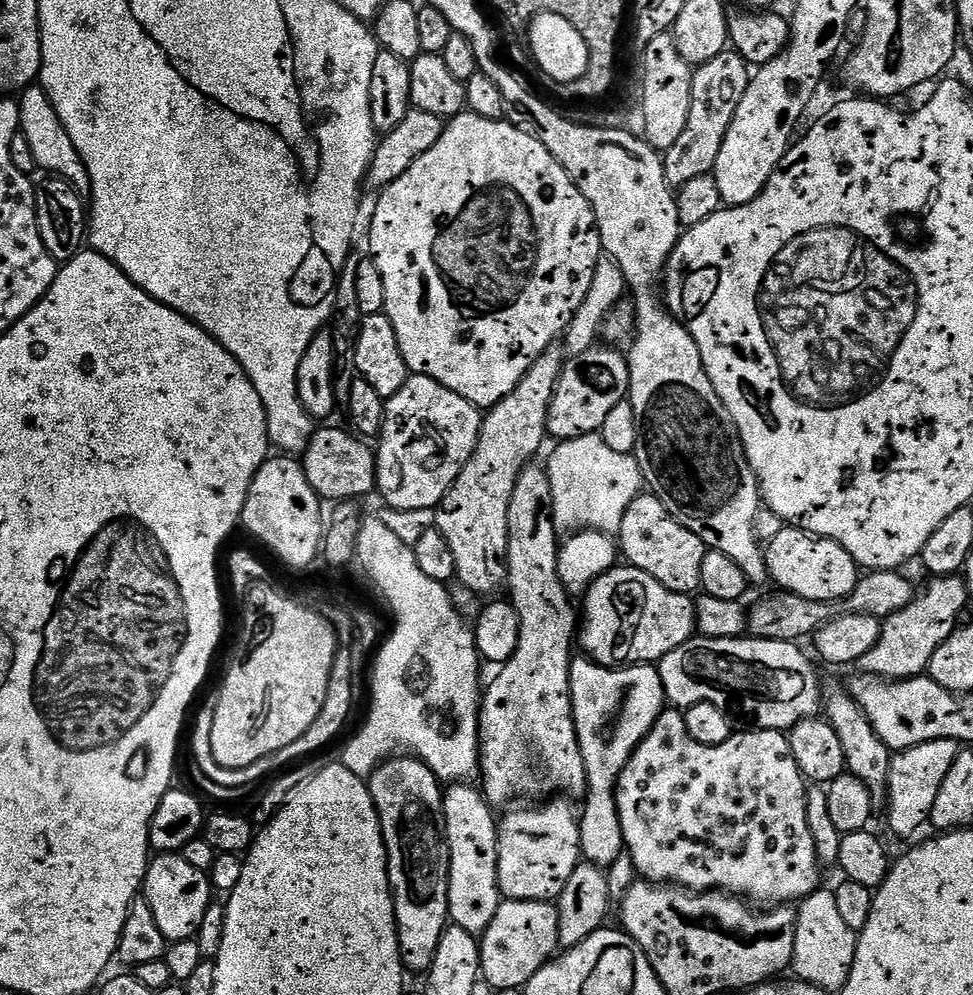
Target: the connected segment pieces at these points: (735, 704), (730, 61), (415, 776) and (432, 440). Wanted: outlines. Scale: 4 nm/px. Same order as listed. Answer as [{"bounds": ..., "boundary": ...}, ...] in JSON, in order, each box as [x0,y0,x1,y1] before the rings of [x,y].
[{"bounds":[658,635,822,732],"boundary":[[[697,635],[658,661],[667,703],[686,710],[695,704],[710,702],[733,721],[745,720],[748,723],[745,725],[753,729],[769,728],[775,732],[790,730],[798,722],[815,717],[822,708],[822,679],[800,646],[791,640],[731,640]]]},{"bounds":[662,50,750,190],"boundary":[[[725,50],[718,58],[710,58],[710,62],[693,71],[686,130],[682,130],[678,142],[662,156],[666,182],[672,189],[679,190],[690,178],[709,175],[715,169],[718,150],[722,150],[722,142],[726,142],[726,130],[730,130],[730,122],[734,122],[734,110],[738,110],[742,94],[746,94],[749,79],[750,66],[735,50]]]},{"bounds":[367,754,450,973],"boundary":[[[397,754],[384,761],[367,781],[368,793],[380,819],[384,845],[388,851],[388,883],[392,886],[392,901],[396,904],[396,932],[400,936],[400,959],[409,973],[427,973],[434,962],[439,939],[450,924],[448,895],[450,894],[450,846],[448,827],[444,825],[444,792],[441,781],[415,756]]]},{"bounds":[375,374,481,512],"boundary":[[[415,374],[409,375],[408,381],[398,390],[398,394],[387,397],[384,405],[382,430],[375,445],[376,453],[376,492],[396,512],[424,512],[434,510],[450,490],[450,486],[462,474],[462,466],[470,462],[478,446],[481,409],[475,408],[466,398],[446,390],[434,378]]]}]

